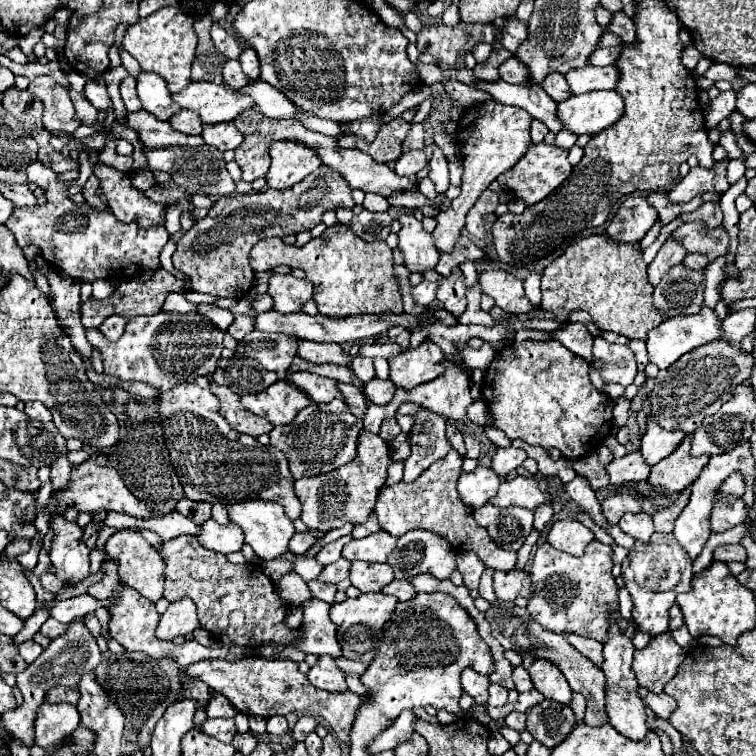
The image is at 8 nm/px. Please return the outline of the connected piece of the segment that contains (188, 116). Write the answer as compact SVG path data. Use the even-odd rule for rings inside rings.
M181 109L177 111L171 119L169 119L171 127L175 127L175 131L179 133L187 133L187 135L199 135L203 125L201 125L201 119L195 111L189 111L189 109Z

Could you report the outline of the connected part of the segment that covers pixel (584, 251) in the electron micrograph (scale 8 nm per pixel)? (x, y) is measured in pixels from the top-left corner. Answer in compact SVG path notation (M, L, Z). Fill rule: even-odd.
M591 235L575 241L567 247L567 251L557 257L549 267L541 273L541 307L545 311L555 313L559 319L565 319L569 311L583 309L593 317L593 323L601 331L613 331L625 335L629 339L647 339L647 333L655 329L663 319L653 307L653 285L647 281L647 265L641 261L641 253L635 245L617 245L603 235Z

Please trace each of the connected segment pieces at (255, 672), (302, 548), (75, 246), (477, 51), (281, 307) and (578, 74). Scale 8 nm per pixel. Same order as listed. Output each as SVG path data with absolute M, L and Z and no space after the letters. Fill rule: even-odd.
M243 657L239 661L197 661L185 669L189 679L199 679L207 683L211 689L223 693L239 713L245 715L259 715L259 717L273 717L273 715L287 715L287 713L309 713L313 717L325 719L331 727L333 735L341 743L349 743L349 731L359 707L361 697L345 691L345 693L329 693L317 689L309 683L307 675L303 675L295 661L291 659L261 659L261 657Z
M305 531L305 533L295 533L295 535L291 537L289 551L293 551L293 553L305 553L313 543L315 543L315 537L313 537L309 531Z
M35 161L27 167L28 182L45 187L47 203L33 209L15 209L5 227L13 231L19 247L35 245L41 249L41 257L55 269L71 275L77 281L113 279L123 281L133 273L143 273L159 265L159 253L165 247L169 233L165 227L139 229L137 223L121 223L113 213L101 213L93 207L77 205L65 195L65 183L55 181L55 171Z
M477 43L471 53L477 63L483 63L483 61L487 61L487 55L491 55L491 51L493 51L493 47L489 43Z
M271 275L269 295L275 301L275 311L299 313L313 295L313 283L307 279L295 279L293 275Z
M615 65L607 67L581 67L575 71L569 71L565 75L567 85L571 87L573 95L599 91L599 89L615 89L619 81L619 71Z

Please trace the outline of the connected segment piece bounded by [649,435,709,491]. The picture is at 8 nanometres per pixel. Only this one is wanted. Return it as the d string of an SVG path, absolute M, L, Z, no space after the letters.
M687 435L669 457L661 459L657 465L651 467L649 483L655 487L665 487L669 491L683 491L685 487L693 485L701 469L707 465L709 457L707 455L693 457L689 449L691 449L691 435Z

